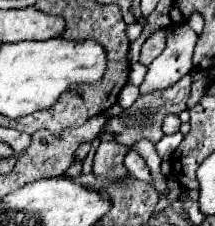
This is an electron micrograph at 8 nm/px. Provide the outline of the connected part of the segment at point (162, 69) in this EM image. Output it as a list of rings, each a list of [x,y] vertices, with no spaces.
[[[187,23],[169,27],[167,45],[163,53],[157,59],[153,59],[153,63],[149,65],[145,81],[139,87],[141,95],[151,93],[155,89],[167,89],[175,85],[183,75],[187,75],[193,69],[191,57],[195,43],[197,43],[197,35]]]

